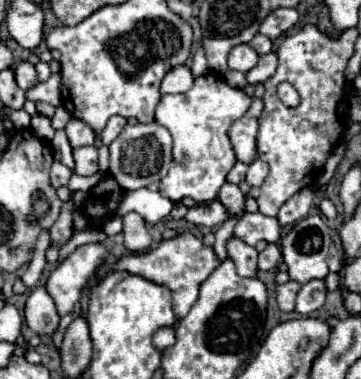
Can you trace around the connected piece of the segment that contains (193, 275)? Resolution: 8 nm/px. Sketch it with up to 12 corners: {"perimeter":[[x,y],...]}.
{"perimeter":[[191,233],[113,263],[173,293],[181,321],[219,265]]}

